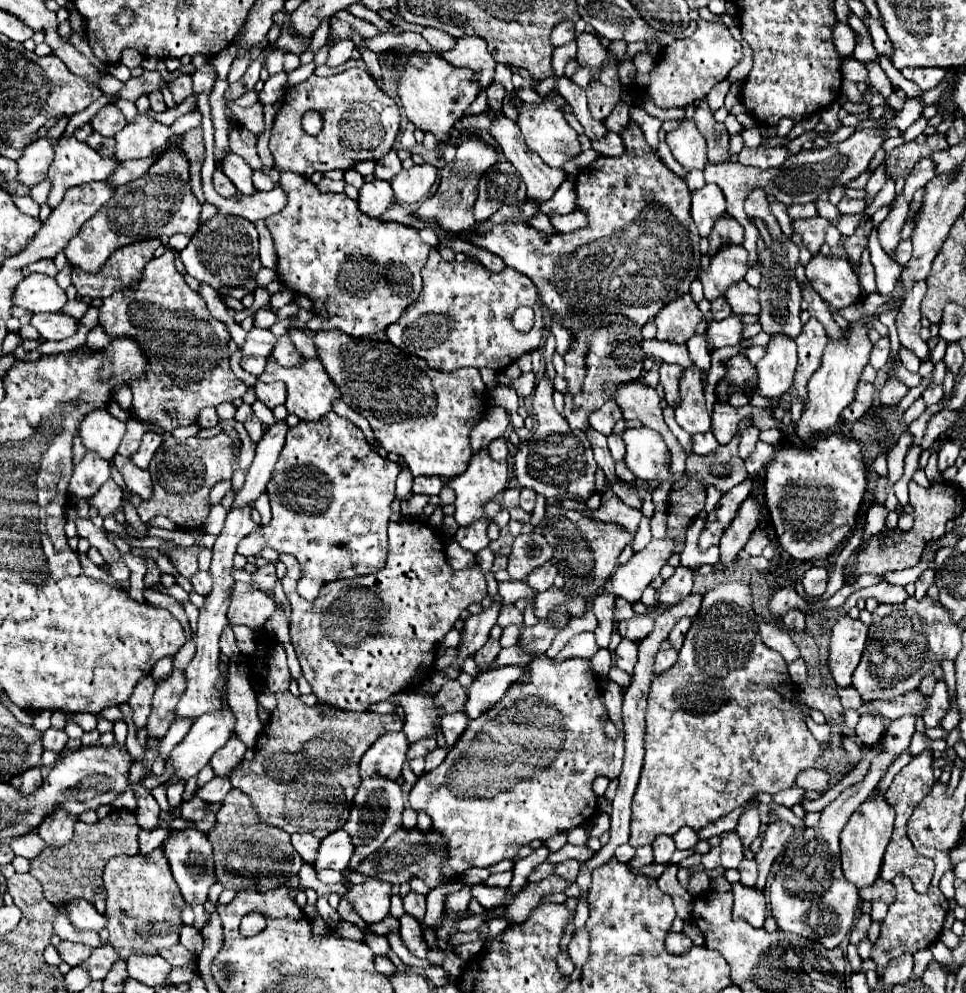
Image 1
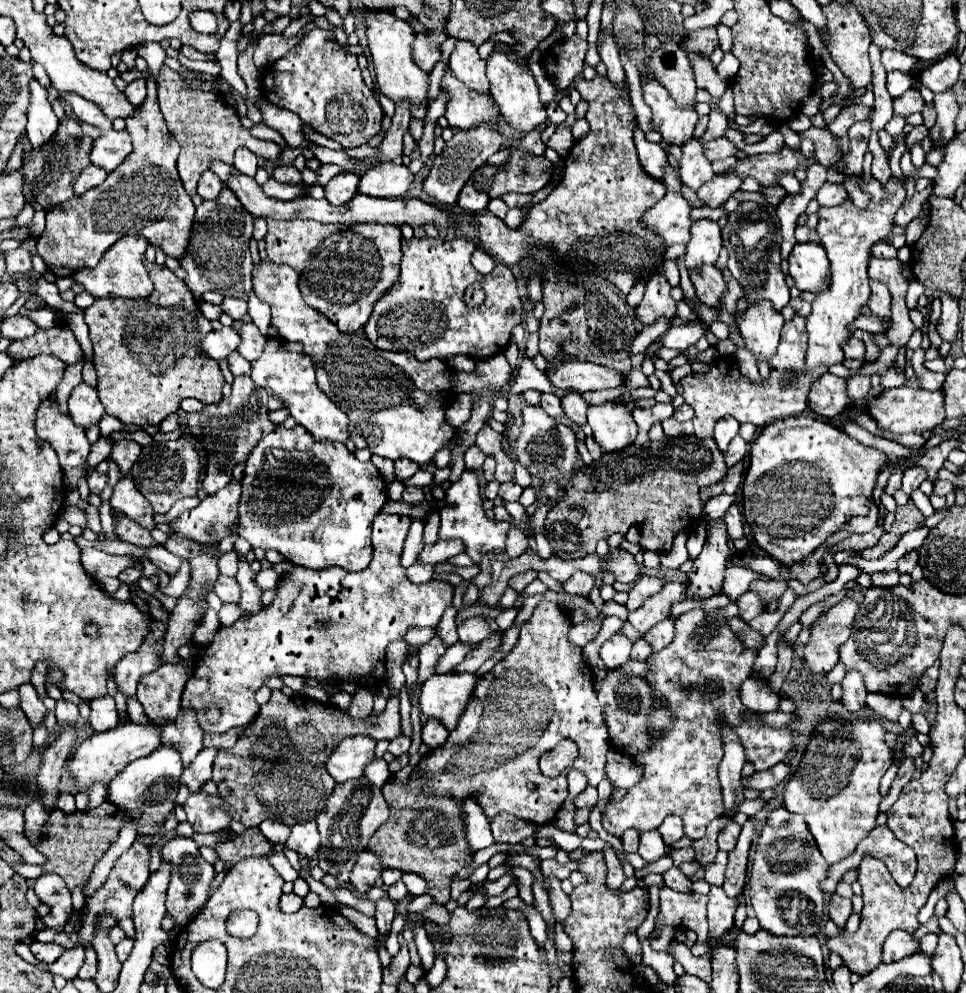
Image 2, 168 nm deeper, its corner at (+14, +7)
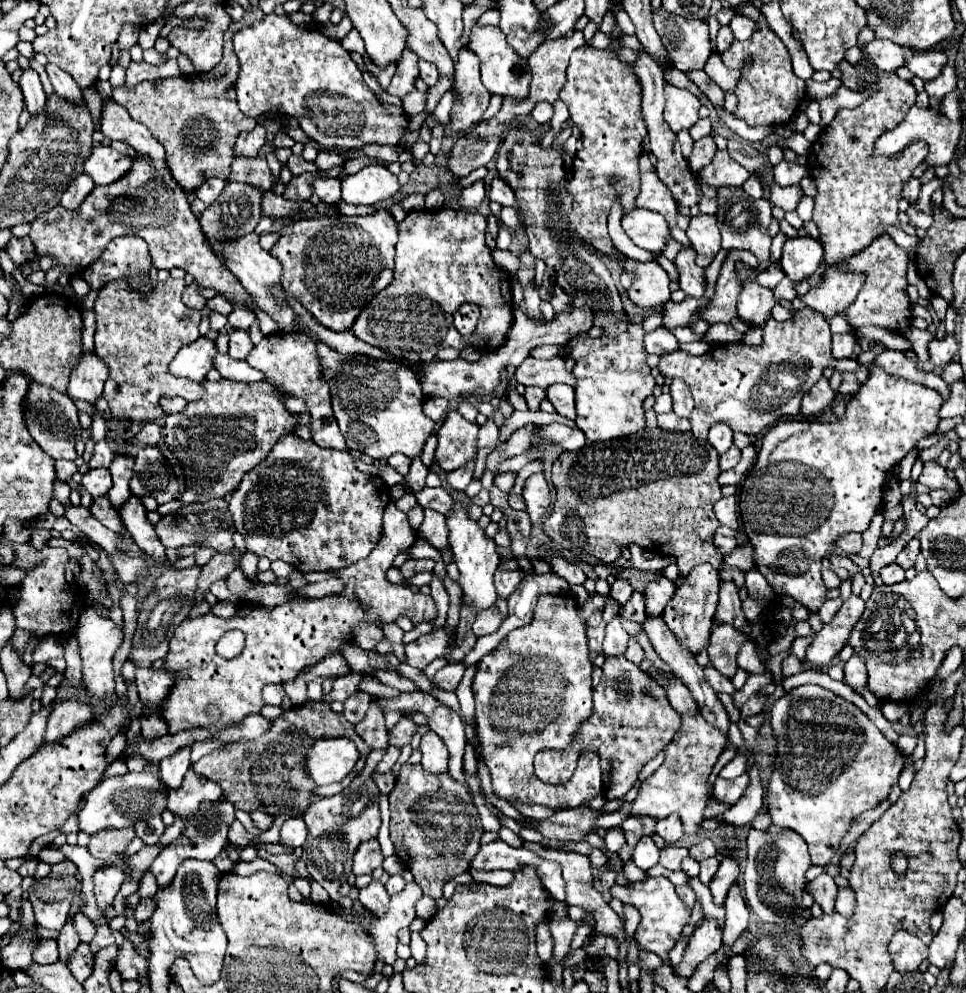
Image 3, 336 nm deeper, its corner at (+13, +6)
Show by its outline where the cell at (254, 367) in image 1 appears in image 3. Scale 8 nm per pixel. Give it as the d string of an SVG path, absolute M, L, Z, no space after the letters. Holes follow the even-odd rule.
M223 353L215 357L215 369L231 381L261 381L261 373L257 373L257 369L253 369L247 361L235 361Z

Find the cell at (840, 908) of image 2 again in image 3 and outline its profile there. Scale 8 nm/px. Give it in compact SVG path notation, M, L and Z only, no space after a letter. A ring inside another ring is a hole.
M823 873L817 879L809 881L807 883L807 891L811 891L815 903L819 903L825 913L833 913L835 911L835 899L837 899L839 887L835 885L835 881L827 873Z

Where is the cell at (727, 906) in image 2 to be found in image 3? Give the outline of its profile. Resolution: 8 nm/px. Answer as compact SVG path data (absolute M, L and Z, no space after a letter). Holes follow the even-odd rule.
M703 919L703 923L693 931L689 945L685 949L681 965L675 969L681 977L691 977L699 963L703 963L709 955L713 955L721 947L723 929L717 919Z

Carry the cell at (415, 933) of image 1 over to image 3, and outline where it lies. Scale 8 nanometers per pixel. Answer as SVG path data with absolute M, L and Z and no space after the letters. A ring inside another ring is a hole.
M371 881L369 887L359 889L359 901L377 917L383 917L389 909L389 893L381 885L381 881Z

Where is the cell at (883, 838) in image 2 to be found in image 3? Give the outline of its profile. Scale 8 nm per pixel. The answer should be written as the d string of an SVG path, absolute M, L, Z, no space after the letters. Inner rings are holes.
M891 853L891 867L897 875L905 875L907 867L909 867L909 857L905 853Z

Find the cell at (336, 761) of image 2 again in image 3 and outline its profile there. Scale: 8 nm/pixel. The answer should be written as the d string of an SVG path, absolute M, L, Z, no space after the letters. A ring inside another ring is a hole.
M347 737L321 739L307 751L307 771L317 785L329 785L343 781L359 761L359 749Z

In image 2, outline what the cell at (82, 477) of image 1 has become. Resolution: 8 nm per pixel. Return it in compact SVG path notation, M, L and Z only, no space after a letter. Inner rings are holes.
M52 396L38 408L36 434L56 450L66 484L70 488L76 488L78 480L86 476L84 464L90 452L90 442L84 434L84 428L76 426L76 422L68 414L62 414Z

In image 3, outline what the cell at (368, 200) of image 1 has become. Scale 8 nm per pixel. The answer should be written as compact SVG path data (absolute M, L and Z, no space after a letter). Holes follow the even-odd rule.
M319 179L313 183L313 193L319 195L325 203L339 203L341 201L341 181L339 179Z

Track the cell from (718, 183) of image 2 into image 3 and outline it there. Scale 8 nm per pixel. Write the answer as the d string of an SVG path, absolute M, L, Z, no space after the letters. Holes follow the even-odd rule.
M717 151L713 161L699 171L699 177L705 185L719 189L719 187L741 187L751 177L751 173L737 161L733 161L727 151Z

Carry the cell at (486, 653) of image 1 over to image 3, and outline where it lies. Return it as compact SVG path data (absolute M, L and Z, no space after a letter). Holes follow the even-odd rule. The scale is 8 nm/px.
M491 607L491 609L483 609L483 611L477 615L475 623L471 625L471 631L473 631L477 637L481 637L481 635L489 635L489 633L497 631L499 627L501 627L501 615L495 613L495 609Z

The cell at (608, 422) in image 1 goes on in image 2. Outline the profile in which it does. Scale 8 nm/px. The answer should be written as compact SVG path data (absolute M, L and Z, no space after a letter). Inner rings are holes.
M568 392L566 396L560 398L562 400L562 410L564 414L574 420L576 424L586 424L586 410L588 410L588 402L578 394L578 392Z

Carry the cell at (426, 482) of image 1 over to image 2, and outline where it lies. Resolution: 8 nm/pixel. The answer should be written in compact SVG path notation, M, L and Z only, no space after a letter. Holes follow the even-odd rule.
M408 458L394 462L394 472L396 472L396 476L398 476L400 480L408 480L408 478L410 478L412 474L416 474L418 470L420 470L420 466L418 466L416 462L408 460Z

